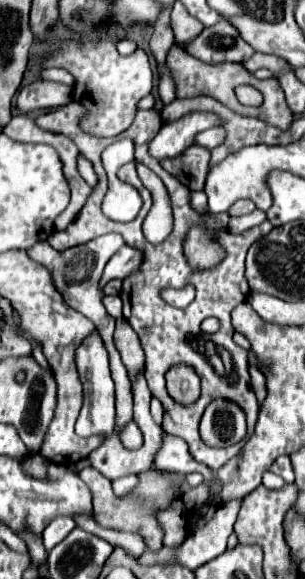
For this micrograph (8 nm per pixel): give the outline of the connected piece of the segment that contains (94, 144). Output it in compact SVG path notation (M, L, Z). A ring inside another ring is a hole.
M69 102L53 112L47 112L43 116L39 116L35 122L37 126L43 126L45 130L51 130L51 132L59 132L59 134L65 134L65 136L71 136L71 140L77 144L79 152L93 162L95 166L95 172L99 176L99 184L97 188L93 188L87 204L83 206L83 210L79 212L77 220L71 224L71 228L63 230L63 232L53 232L47 242L55 248L55 250L67 250L71 246L77 246L77 244L83 244L83 242L89 242L91 238L97 238L101 234L109 234L109 232L117 232L125 238L125 244L127 246L133 246L137 248L139 252L143 252L143 264L123 280L123 290L121 290L121 300L123 300L123 316L125 320L131 324L131 328L137 332L139 340L141 340L141 348L147 356L145 360L145 380L149 384L149 390L155 398L161 400L163 408L165 408L165 416L163 416L163 424L161 428L167 432L167 434L173 434L173 436L179 436L183 438L187 444L189 444L189 452L191 456L197 460L197 462L203 462L205 466L213 471L219 470L229 458L232 457L232 452L240 452L244 446L246 440L253 434L254 428L260 412L260 404L257 402L257 396L249 384L249 372L247 372L247 350L243 350L241 346L237 346L233 342L233 326L231 326L231 312L235 310L237 304L241 304L243 300L247 300L247 294L249 294L249 284L245 280L245 252L249 250L249 246L263 238L265 234L271 232L271 224L269 222L263 222L261 226L255 226L251 230L245 230L241 234L231 234L231 232L225 232L221 234L221 244L225 244L225 250L227 250L227 258L213 270L207 270L207 272L197 272L193 274L191 266L187 264L185 256L183 256L183 248L181 248L181 242L185 238L185 232L189 230L189 226L197 224L201 220L199 214L195 214L195 210L191 208L189 204L189 188L185 184L181 184L175 176L171 176L157 160L153 160L149 154L147 154L147 144L155 138L155 134L159 132L163 120L161 120L161 114L157 110L139 110L135 122L123 132L123 136L131 138L135 142L135 162L131 164L125 164L117 176L121 182L131 182L139 194L143 196L143 208L137 216L137 220L133 222L113 222L109 220L103 212L101 212L101 202L103 202L103 196L107 192L107 174L105 174L105 168L101 164L101 152L109 146L109 142L117 140L117 138L93 138L93 136L87 136L81 128L79 128L79 116L83 114L81 112L83 106L77 104L77 102ZM137 164L145 164L147 168L151 168L161 180L163 184L169 188L169 196L171 196L171 204L173 204L173 214L175 214L175 222L173 222L173 232L161 242L161 244L151 244L145 240L143 236L143 230L141 230L141 224L143 224L143 218L147 216L149 208L151 208L151 194L149 190L143 186L143 182L139 180L137 176ZM191 282L191 286L197 290L197 296L195 300L179 310L179 308L173 308L169 306L163 298L161 298L161 290L163 288L185 288L187 284ZM207 316L217 316L221 320L221 330L215 332L215 334L205 334L201 332L201 322L207 318ZM179 362L185 362L189 366L193 366L201 378L201 396L199 400L195 400L195 404L187 404L187 408L183 408L183 404L175 404L175 400L171 400L171 396L167 396L166 384L163 384L165 380L165 372L173 366L173 364L179 364ZM215 396L225 396L233 402L237 402L243 410L245 410L247 421L247 435L244 440L235 444L235 446L227 446L227 448L211 448L211 446L197 446L197 426L199 426L199 420L201 420L201 414L205 410L205 406L211 402L211 398Z

